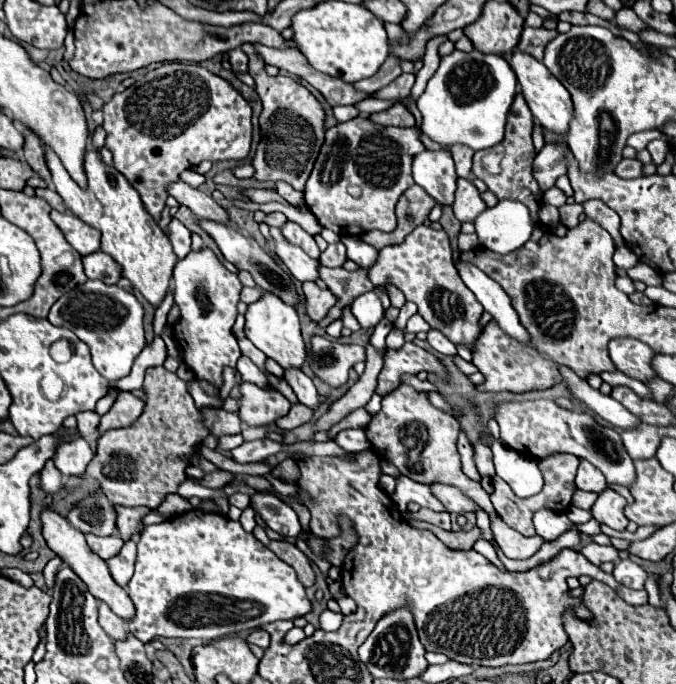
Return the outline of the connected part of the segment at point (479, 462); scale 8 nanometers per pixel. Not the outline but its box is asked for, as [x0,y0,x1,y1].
[474,444,494,478]

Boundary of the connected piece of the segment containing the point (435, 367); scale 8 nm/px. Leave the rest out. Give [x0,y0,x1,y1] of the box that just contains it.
[376,342,444,398]

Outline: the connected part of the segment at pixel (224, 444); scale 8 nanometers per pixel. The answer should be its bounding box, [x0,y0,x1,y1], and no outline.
[218,434,244,452]

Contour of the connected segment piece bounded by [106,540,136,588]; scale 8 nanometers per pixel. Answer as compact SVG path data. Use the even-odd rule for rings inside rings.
M128 540L124 544L122 552L118 556L114 556L114 560L106 562L110 568L110 574L118 586L126 588L126 584L130 582L130 578L134 574L134 562L136 562L136 540Z

